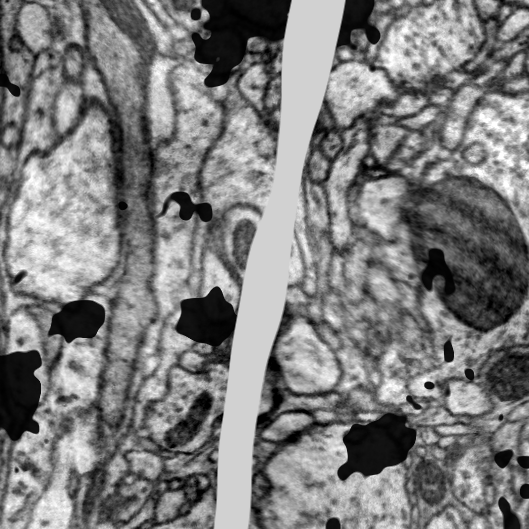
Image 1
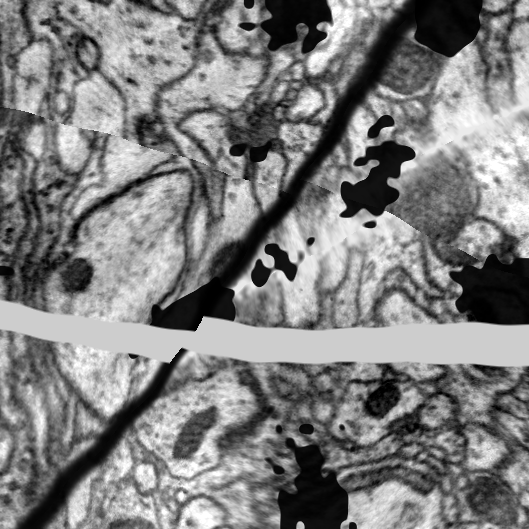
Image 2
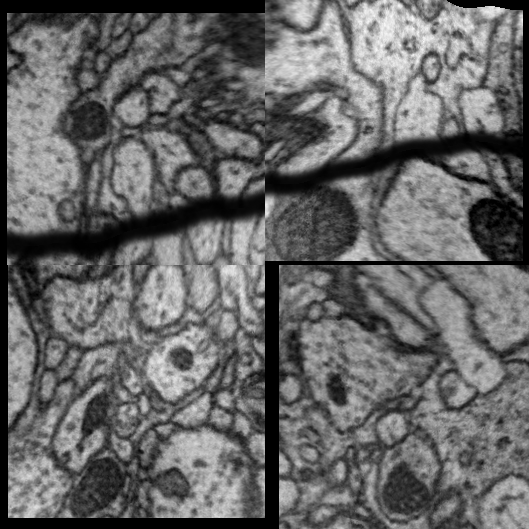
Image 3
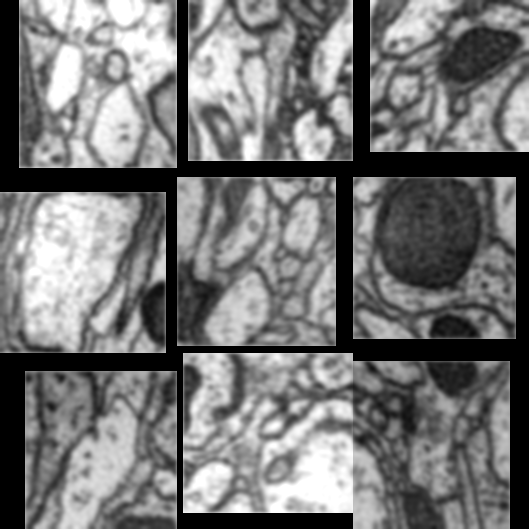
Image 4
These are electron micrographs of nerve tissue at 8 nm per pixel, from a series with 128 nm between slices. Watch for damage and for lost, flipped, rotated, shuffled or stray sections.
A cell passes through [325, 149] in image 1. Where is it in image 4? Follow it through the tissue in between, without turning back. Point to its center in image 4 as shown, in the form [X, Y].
[318, 184]

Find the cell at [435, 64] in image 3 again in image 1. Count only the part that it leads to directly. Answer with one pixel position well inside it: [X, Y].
[73, 65]

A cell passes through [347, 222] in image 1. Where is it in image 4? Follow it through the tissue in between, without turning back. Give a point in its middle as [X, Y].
[375, 87]

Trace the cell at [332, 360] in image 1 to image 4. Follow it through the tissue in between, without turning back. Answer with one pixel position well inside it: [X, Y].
[238, 315]

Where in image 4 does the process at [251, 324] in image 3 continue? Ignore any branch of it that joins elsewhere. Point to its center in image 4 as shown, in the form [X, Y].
[289, 265]

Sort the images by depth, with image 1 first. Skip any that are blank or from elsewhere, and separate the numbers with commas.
1, 4, 2, 3

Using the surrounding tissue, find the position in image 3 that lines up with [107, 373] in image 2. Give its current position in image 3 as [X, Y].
[495, 302]

